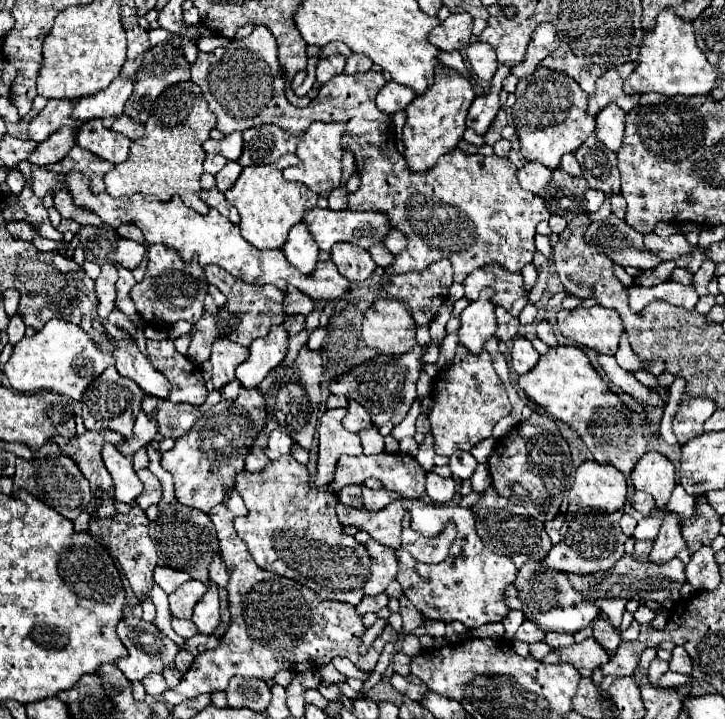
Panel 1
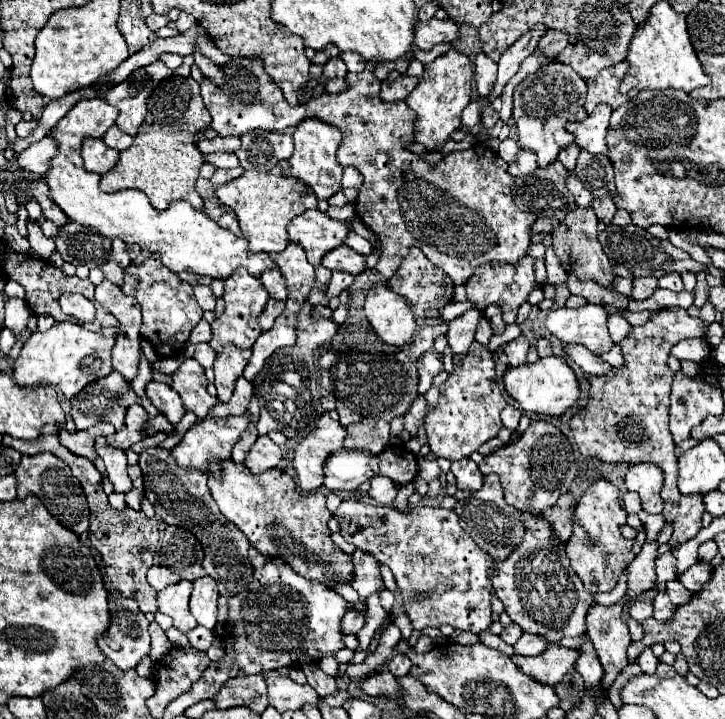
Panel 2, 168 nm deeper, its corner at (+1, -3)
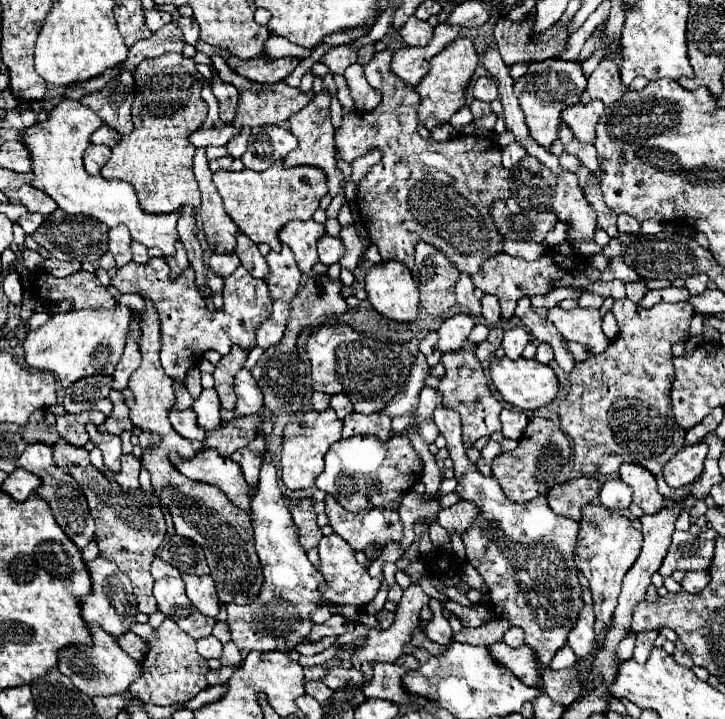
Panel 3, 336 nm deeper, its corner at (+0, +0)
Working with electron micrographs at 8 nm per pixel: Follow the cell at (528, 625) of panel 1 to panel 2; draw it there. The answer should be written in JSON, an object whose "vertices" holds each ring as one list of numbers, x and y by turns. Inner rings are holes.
{"vertices":[[510,624,506,626,502,632,500,632,500,638,506,642,506,644,516,644,516,640,522,636,522,630,516,626,516,624]]}

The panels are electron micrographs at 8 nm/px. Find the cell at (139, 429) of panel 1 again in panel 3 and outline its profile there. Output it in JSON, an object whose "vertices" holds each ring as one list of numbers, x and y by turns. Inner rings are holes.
{"vertices":[[111,391,111,401,113,401,113,415,107,417,107,421,99,427,99,431,111,433,111,435,121,435,123,431,133,431,133,423,129,419,129,407,125,403,123,393]]}

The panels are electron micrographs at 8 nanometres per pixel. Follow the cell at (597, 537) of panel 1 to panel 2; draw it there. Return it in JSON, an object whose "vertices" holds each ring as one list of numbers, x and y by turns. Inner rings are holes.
{"vertices":[[598,480,596,484,592,484,574,510,574,534,566,542,566,554,572,562,574,572,582,578,584,586,592,594,614,590,620,574,636,556,632,552,634,540,624,538,620,532,620,528,626,524,626,518,628,514,620,506,618,488,606,480]]}

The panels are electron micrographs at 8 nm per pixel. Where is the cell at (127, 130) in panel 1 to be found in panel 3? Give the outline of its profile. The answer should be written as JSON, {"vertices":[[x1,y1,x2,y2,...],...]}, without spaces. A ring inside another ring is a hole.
{"vertices":[[101,125,101,129,97,129,97,131,93,133,93,137,91,137,91,143,95,143,95,145,99,143,99,145,115,147,119,139,121,139,121,135,119,135,115,129,111,129,109,125]]}

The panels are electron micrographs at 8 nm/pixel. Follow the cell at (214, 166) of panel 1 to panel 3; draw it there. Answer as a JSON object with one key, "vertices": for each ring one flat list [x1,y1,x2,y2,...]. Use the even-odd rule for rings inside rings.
{"vertices":[[241,129,241,133,237,135,237,137,233,137,225,147,227,147,227,153,231,155,231,157,241,157,243,153,245,153,245,149,247,149,247,137,249,137,249,129]]}

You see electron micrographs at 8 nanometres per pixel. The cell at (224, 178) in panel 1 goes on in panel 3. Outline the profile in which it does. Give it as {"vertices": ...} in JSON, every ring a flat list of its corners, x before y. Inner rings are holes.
{"vertices":[[221,157,221,159,215,159,209,163,209,167,213,171,221,171,221,169,227,169,227,171,241,171,245,169,241,159,233,159,233,157]]}

